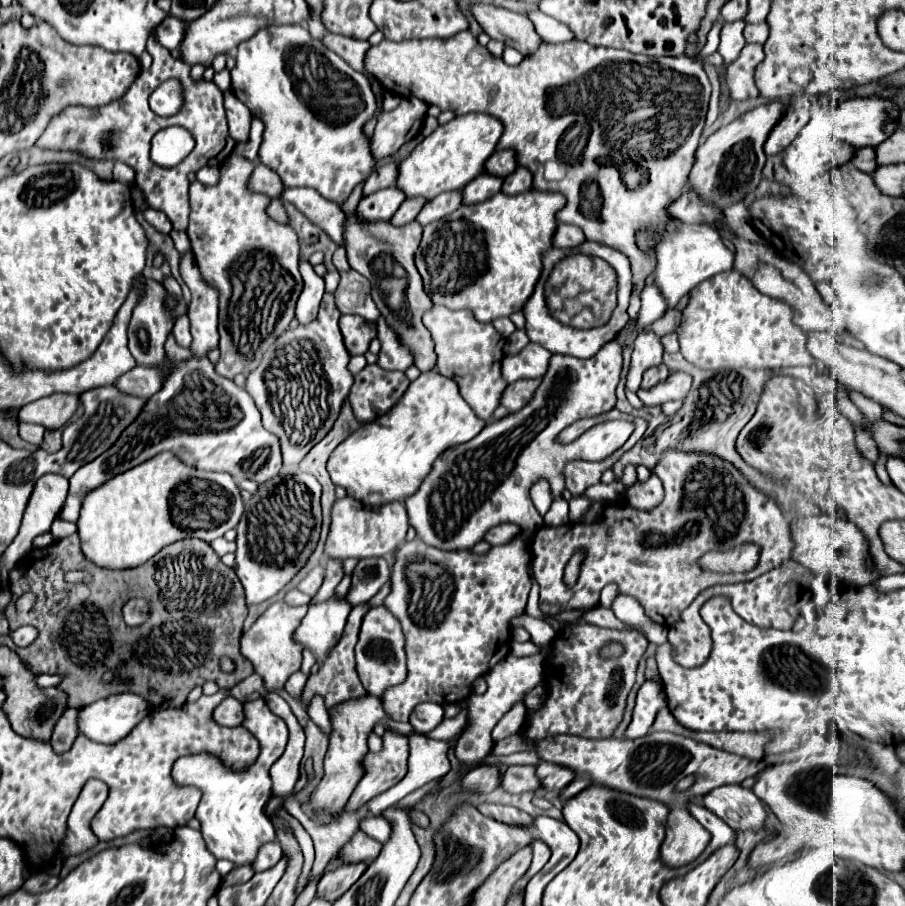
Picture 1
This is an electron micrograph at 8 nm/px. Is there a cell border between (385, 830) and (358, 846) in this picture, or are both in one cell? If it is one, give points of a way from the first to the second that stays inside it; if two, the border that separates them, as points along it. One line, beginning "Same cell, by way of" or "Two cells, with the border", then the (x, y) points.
Two cells, with the border (359, 829), (363, 830), (363, 832), (366, 832), (366, 834), (368, 834), (371, 838), (373, 838), (374, 840), (378, 840), (383, 845)

